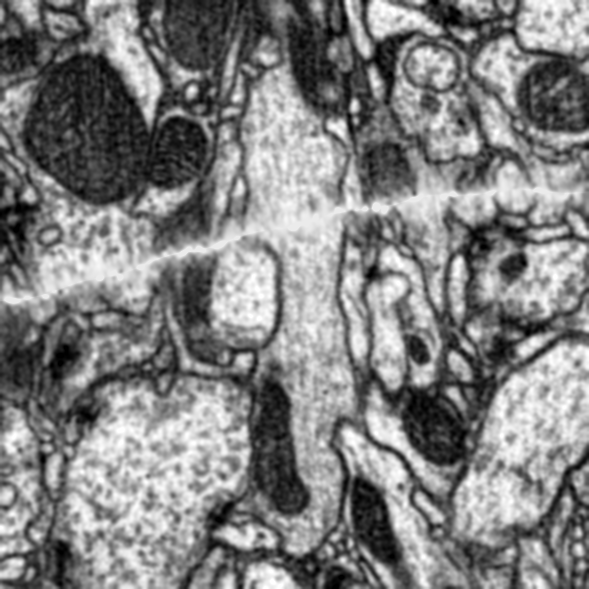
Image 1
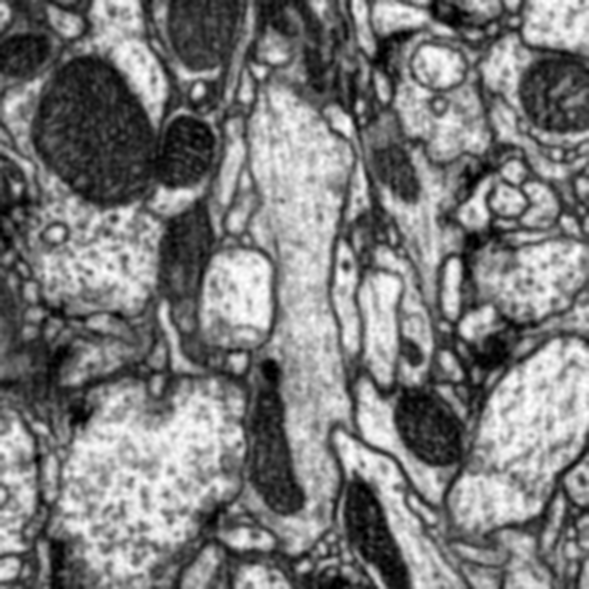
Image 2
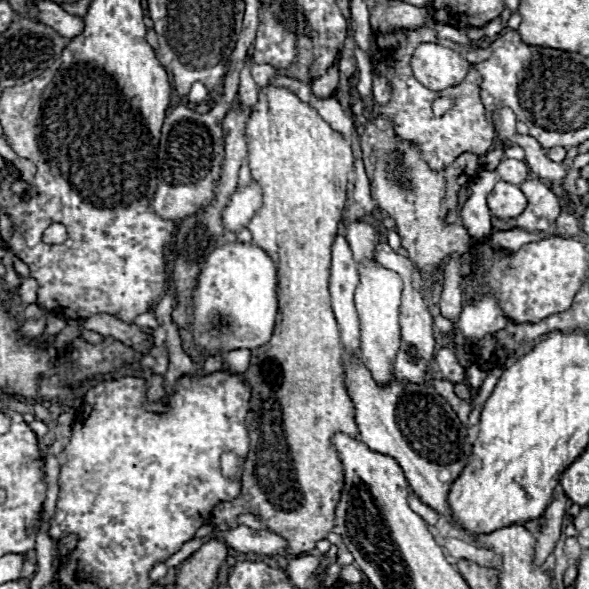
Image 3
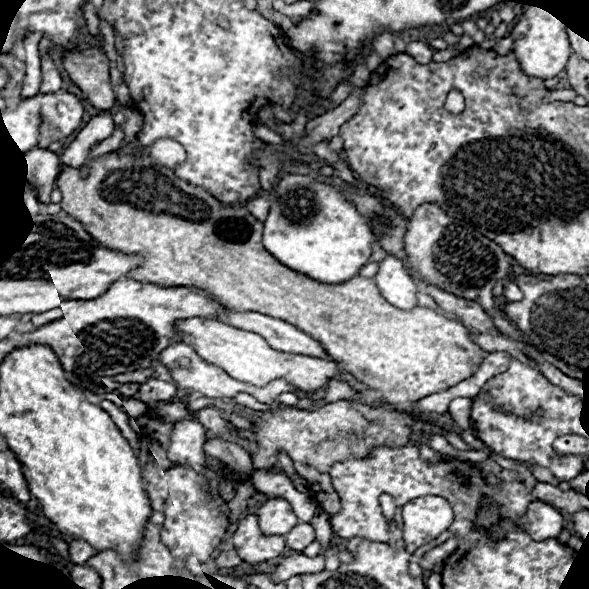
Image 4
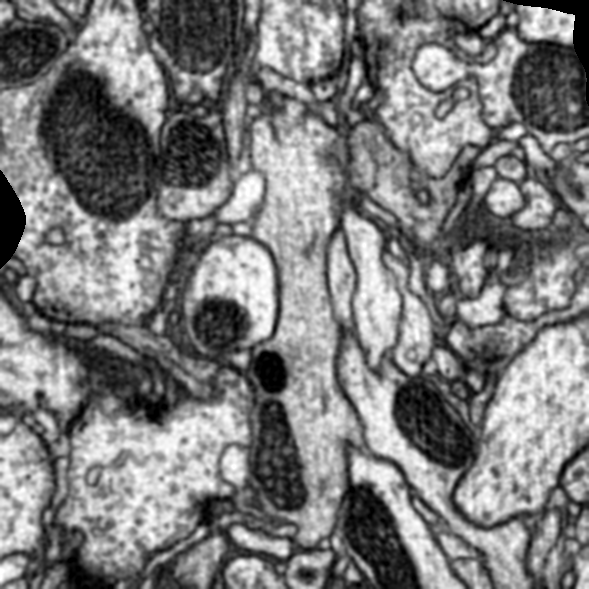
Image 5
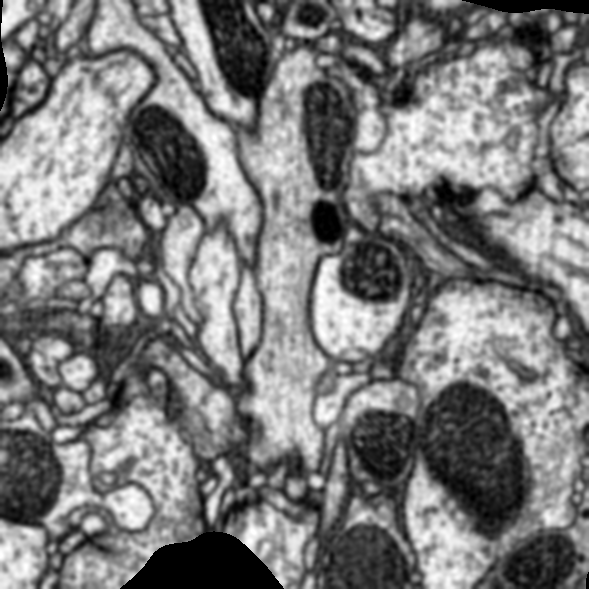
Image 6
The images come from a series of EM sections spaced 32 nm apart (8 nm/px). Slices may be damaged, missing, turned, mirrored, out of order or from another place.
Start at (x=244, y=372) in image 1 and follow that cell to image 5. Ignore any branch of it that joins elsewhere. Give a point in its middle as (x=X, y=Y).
(x=240, y=360)

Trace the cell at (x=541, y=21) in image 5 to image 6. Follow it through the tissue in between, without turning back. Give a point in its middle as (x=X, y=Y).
(x=8, y=558)

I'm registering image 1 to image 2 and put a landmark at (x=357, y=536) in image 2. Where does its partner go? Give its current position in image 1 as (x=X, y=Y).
(x=363, y=535)

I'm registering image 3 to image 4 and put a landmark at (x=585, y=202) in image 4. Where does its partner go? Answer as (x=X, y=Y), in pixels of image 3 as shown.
(x=83, y=72)

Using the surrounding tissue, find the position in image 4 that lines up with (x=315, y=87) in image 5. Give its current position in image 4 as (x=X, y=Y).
(x=464, y=401)

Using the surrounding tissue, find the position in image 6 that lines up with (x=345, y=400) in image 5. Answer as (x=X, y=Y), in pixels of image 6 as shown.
(x=255, y=184)

